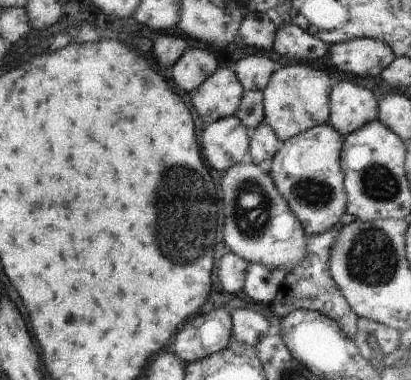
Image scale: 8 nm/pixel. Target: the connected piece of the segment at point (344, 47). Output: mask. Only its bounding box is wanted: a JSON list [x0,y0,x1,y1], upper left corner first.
[328,39,393,77]

